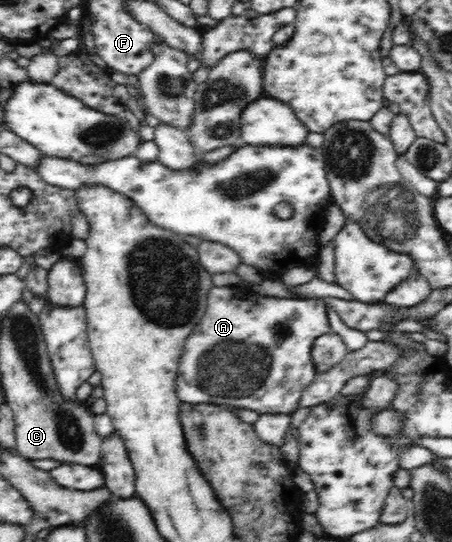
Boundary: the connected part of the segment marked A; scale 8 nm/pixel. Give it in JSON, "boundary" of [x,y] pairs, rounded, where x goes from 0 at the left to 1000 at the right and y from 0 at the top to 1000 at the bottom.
{"boundary":[[[471,530],[460,541],[456,577],[414,622],[394,670],[394,736],[425,747],[471,744],[518,756],[558,755],[571,764],[650,762],[677,710],[668,699],[697,696],[686,653],[695,629],[730,611],[721,565],[715,550],[611,552],[553,544],[544,533]]]}

